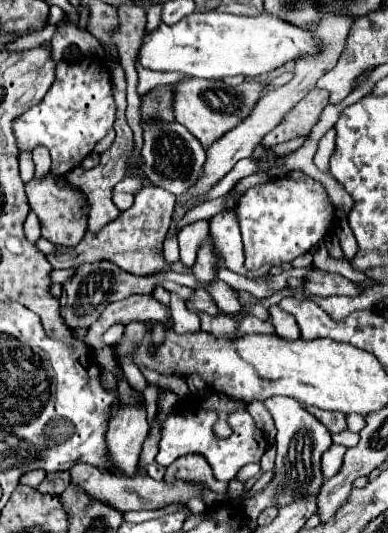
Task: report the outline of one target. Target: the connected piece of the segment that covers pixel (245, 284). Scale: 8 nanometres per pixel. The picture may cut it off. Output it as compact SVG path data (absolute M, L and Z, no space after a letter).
M312 265L303 268L292 268L292 270L284 271L282 274L278 274L278 276L270 276L270 278L264 276L264 278L260 278L260 280L248 280L248 278L244 278L244 276L238 276L238 274L230 272L228 268L220 266L220 268L218 268L218 278L224 280L224 282L228 282L230 286L234 286L236 290L246 290L246 292L250 292L254 298L266 300L266 298L270 298L272 294L280 292L282 288L286 288L286 280L289 277L296 276L297 278L303 279L311 266Z

